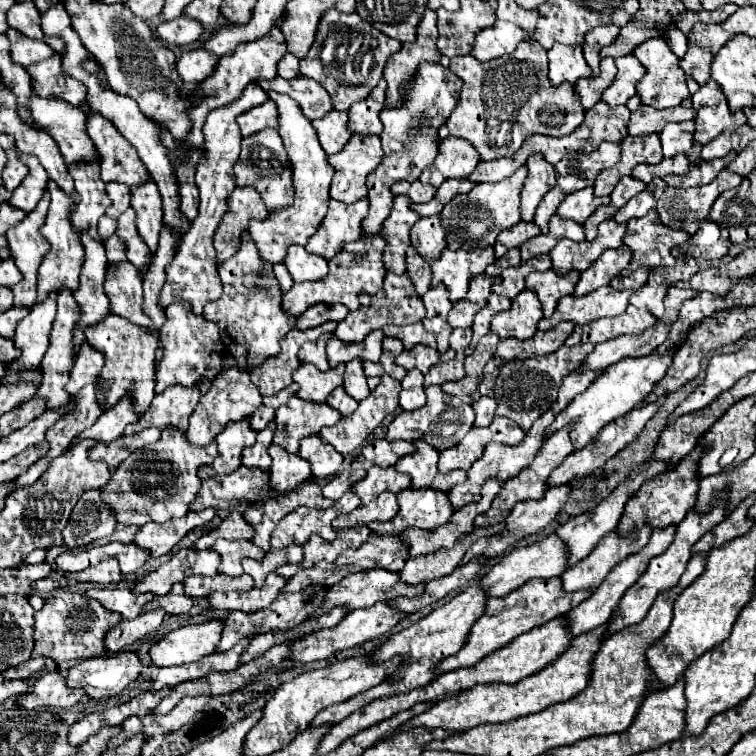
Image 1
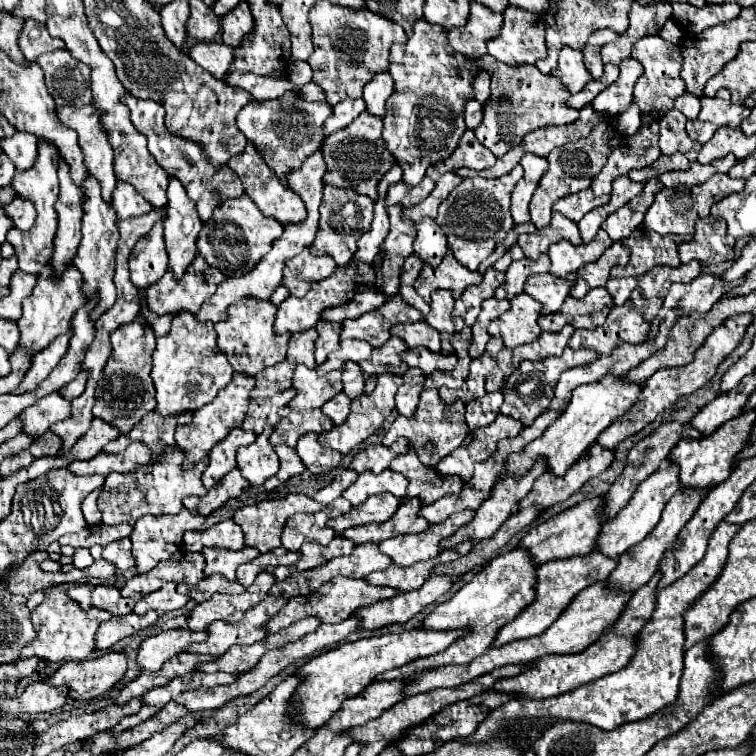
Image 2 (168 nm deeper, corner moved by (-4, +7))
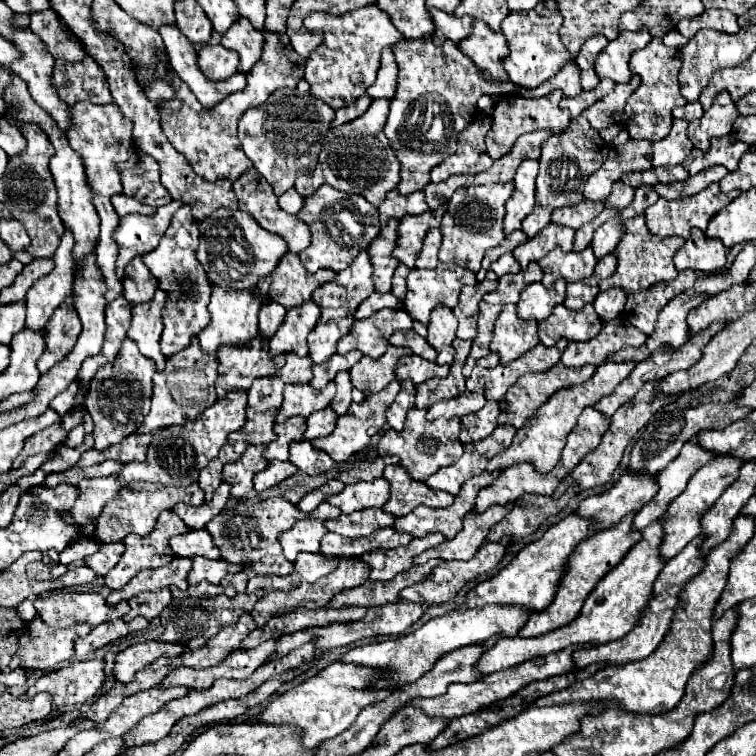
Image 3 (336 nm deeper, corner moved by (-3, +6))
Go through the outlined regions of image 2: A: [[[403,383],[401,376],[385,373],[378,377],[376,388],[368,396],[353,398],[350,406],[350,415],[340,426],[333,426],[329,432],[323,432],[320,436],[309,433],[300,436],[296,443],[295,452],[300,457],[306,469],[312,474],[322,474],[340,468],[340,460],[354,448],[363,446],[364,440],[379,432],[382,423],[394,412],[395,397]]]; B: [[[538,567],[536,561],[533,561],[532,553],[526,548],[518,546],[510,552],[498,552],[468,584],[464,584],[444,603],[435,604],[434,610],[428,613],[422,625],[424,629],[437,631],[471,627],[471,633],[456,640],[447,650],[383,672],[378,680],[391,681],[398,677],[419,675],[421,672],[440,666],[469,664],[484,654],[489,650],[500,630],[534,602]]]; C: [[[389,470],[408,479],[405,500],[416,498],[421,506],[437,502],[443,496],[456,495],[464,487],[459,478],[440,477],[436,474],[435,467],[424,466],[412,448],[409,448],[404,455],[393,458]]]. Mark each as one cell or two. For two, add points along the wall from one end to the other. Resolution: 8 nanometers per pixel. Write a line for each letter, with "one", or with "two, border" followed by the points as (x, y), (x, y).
A: two, border (319, 436), (318, 439), (323, 445), (337, 449), (343, 454)
B: one
C: one

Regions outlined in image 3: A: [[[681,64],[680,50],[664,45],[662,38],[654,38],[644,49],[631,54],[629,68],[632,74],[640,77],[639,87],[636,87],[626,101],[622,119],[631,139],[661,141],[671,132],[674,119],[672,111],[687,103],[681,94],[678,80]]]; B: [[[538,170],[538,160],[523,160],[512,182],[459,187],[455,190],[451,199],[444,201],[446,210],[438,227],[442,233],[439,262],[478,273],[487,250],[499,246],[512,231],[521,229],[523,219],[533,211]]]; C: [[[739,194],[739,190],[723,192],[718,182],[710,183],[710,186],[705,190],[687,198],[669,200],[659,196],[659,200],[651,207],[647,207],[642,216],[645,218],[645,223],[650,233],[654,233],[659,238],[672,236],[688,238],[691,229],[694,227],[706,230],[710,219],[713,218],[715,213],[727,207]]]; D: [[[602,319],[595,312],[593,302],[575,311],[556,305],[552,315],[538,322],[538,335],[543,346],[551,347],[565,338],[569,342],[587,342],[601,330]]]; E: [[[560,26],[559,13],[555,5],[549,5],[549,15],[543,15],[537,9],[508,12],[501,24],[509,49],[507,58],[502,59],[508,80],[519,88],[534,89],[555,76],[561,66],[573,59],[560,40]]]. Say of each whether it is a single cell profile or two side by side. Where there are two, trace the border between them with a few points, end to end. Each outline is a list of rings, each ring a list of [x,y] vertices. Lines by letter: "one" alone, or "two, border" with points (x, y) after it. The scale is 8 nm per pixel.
A: one
B: two, border (513, 181), (513, 189), (505, 202), (505, 213), (502, 219), (502, 229), (506, 234)
C: one
D: one
E: one

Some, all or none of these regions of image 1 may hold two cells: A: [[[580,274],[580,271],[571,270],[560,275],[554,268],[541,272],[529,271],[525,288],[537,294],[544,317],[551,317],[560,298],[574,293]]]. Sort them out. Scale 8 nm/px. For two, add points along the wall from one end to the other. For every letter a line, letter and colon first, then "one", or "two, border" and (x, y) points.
A: one

